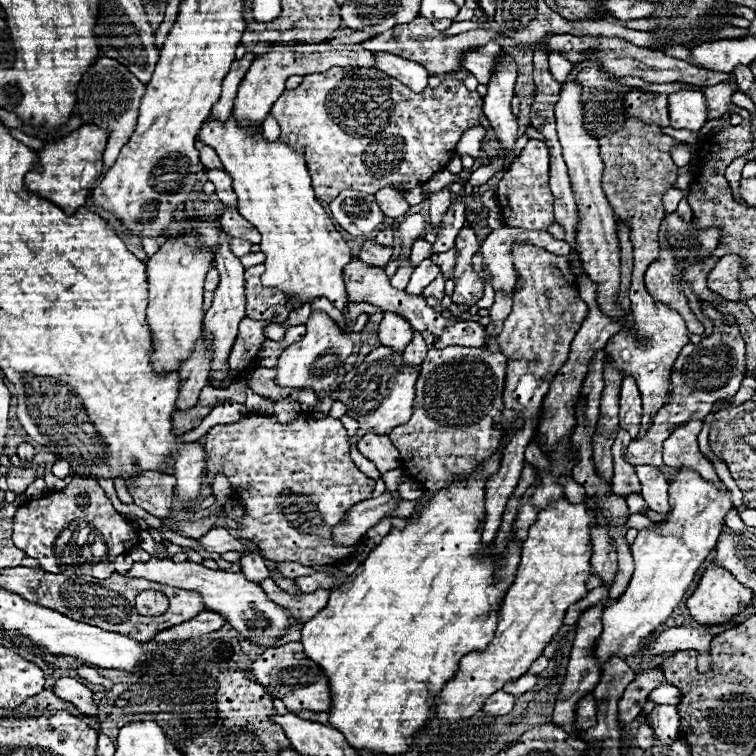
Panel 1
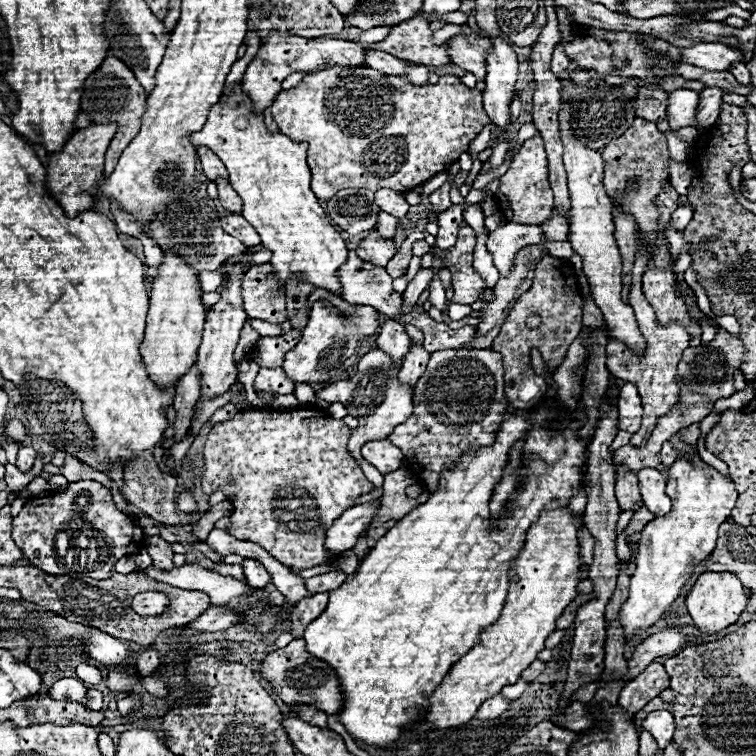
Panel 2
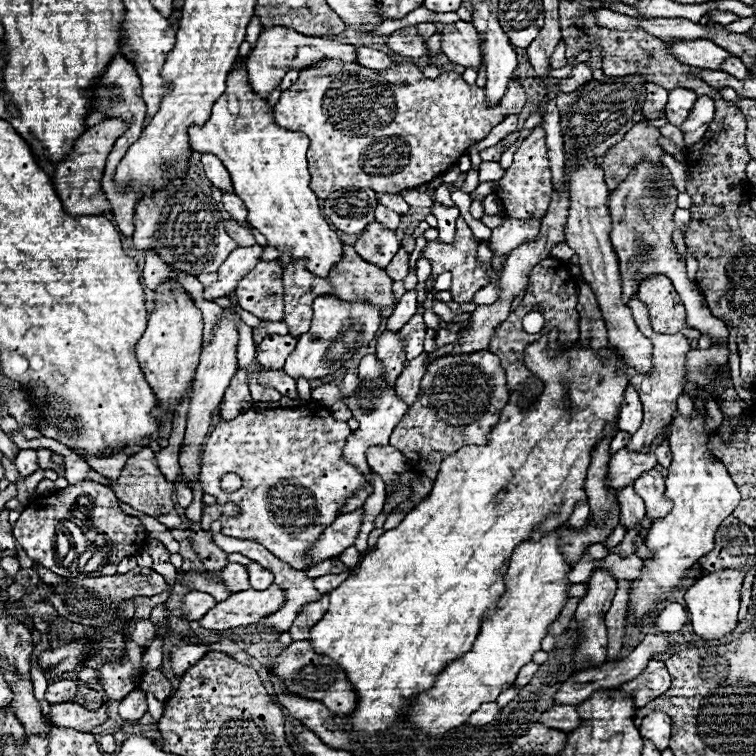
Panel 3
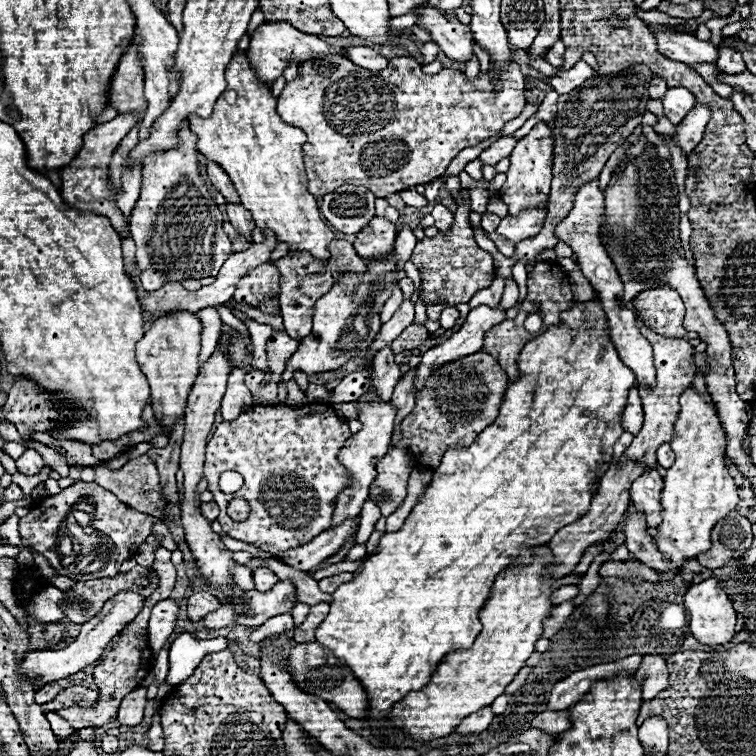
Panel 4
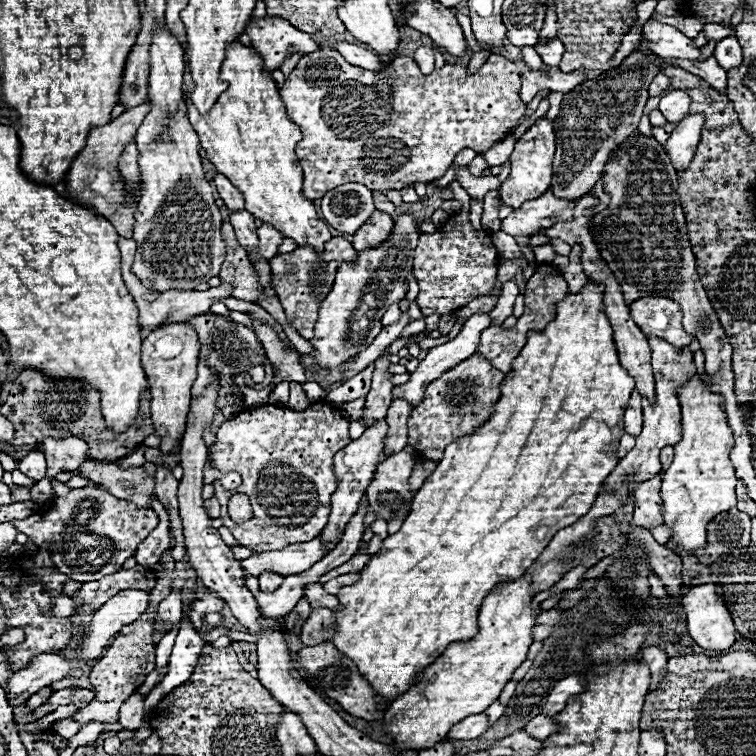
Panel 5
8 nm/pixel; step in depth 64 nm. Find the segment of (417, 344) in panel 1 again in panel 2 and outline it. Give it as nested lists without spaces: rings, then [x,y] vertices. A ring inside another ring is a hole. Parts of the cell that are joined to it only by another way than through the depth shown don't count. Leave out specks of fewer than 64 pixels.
[[[422,346],[410,348],[410,352],[406,354],[404,364],[402,364],[400,372],[398,372],[400,384],[406,384],[410,390],[414,390],[418,378],[420,378],[420,376],[424,374],[424,370],[426,370],[428,358],[430,358],[430,352],[426,352]]]

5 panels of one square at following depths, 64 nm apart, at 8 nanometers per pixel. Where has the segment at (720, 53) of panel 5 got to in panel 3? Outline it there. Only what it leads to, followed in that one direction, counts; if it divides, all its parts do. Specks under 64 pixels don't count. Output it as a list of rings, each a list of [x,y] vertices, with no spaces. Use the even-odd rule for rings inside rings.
[[[730,56],[730,58],[726,58],[726,60],[722,62],[722,72],[728,72],[728,74],[732,74],[732,76],[738,76],[740,80],[748,76],[748,68],[746,68],[746,66],[742,64],[742,60],[736,58],[736,56]]]

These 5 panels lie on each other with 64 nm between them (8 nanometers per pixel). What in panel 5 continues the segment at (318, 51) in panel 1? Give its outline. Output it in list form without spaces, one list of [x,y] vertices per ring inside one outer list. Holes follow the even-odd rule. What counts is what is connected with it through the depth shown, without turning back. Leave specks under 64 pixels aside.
[[[250,18],[244,30],[252,38],[252,48],[264,58],[266,72],[280,68],[284,58],[292,52],[316,52],[320,46],[310,34],[296,30],[284,18]]]

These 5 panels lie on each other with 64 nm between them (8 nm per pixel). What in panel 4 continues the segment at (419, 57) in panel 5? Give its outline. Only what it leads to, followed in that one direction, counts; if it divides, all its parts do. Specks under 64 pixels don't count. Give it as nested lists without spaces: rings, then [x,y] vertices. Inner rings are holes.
[[[426,42],[422,48],[420,48],[420,56],[422,56],[422,64],[426,66],[426,64],[430,64],[430,62],[434,62],[436,60],[436,56],[438,56],[438,52],[440,52],[440,48],[434,44],[434,42]]]

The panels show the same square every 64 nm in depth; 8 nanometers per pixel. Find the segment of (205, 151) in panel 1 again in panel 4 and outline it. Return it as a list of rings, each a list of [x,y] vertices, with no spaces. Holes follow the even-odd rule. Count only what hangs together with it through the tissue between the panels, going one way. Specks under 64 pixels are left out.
[[[208,162],[208,178],[214,184],[214,188],[226,198],[226,202],[230,204],[240,204],[240,196],[236,192],[236,188],[232,186],[230,178],[226,176],[226,172],[222,172],[222,168],[218,168],[218,164]]]

